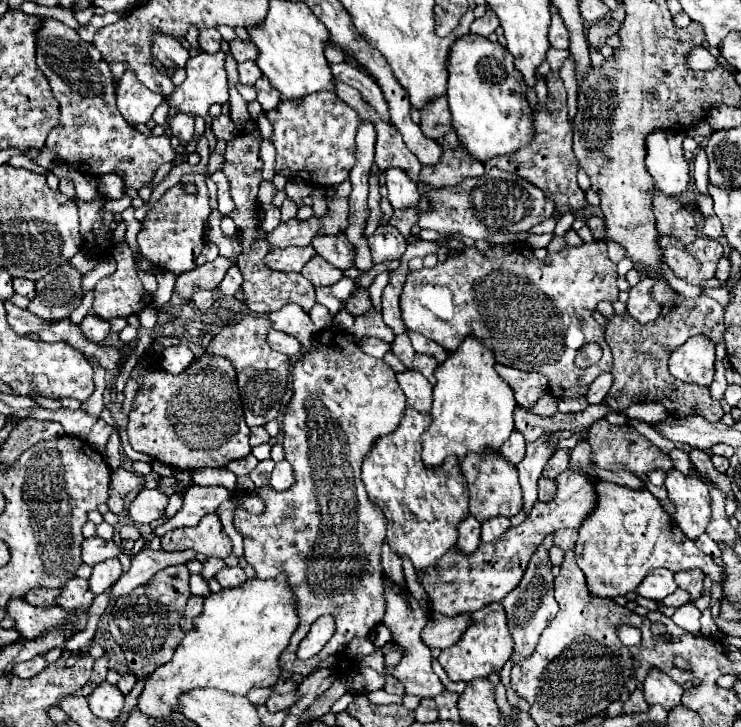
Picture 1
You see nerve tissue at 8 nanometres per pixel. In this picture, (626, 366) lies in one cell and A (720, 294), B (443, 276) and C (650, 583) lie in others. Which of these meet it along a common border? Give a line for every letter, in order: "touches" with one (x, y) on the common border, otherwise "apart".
A: touches (715, 300)
B: touches (609, 348)
C: apart

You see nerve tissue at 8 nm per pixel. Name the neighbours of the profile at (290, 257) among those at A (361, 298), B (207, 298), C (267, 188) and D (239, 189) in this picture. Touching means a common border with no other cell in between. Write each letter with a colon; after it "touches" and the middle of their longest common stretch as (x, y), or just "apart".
A: apart
B: apart
C: apart
D: touches (276, 269)

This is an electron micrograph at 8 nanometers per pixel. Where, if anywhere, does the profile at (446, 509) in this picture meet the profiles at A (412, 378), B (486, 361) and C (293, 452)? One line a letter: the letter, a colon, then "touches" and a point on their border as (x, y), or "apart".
A: touches (418, 411)
B: touches (421, 450)
C: touches (363, 482)

